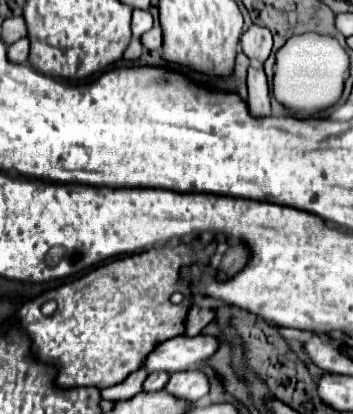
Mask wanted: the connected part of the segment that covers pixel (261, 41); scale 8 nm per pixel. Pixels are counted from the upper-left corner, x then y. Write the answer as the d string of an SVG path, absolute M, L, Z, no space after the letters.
M250 26L244 34L242 34L242 40L240 40L240 46L242 46L242 52L252 60L260 60L260 62L266 62L266 58L270 56L272 52L272 34L268 28L262 28L262 26Z

